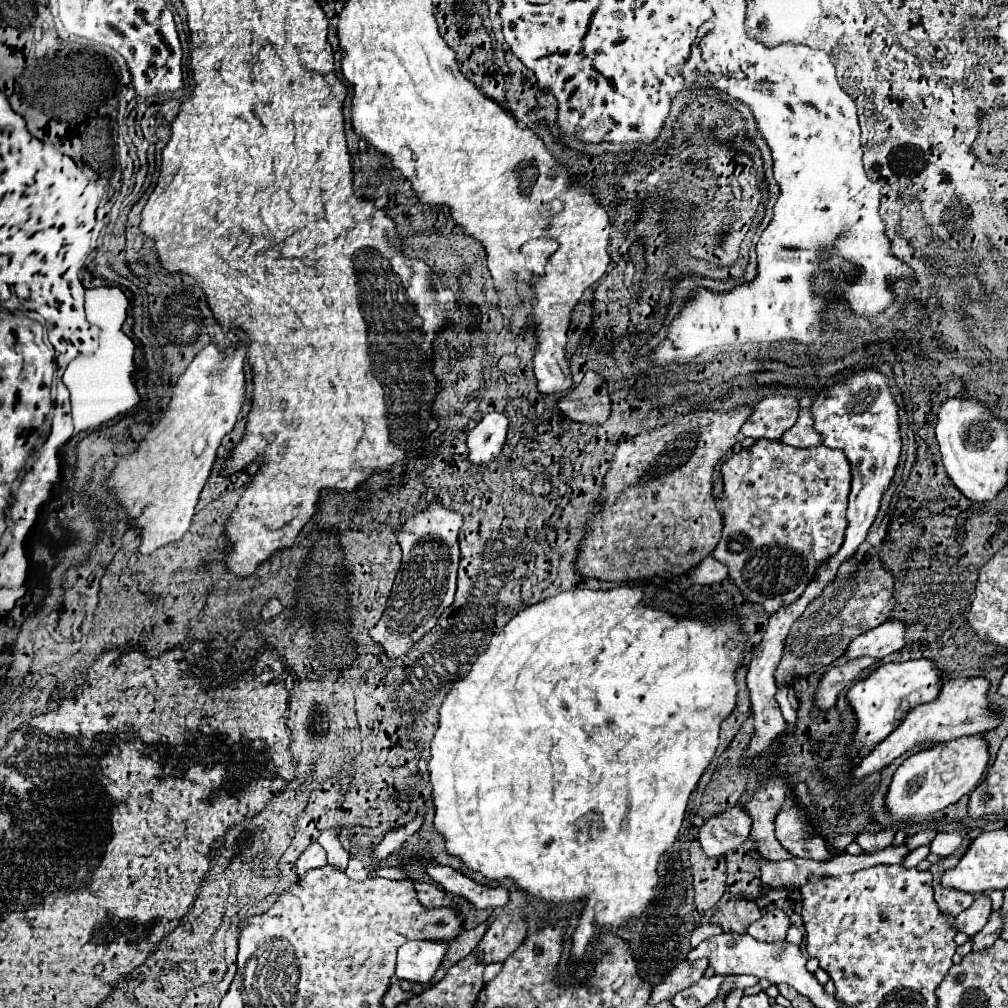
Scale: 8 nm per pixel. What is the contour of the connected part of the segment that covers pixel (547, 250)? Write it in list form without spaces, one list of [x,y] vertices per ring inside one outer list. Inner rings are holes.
[[[549,238],[531,240],[531,242],[525,246],[525,252],[527,252],[527,270],[541,274],[541,272],[543,272],[543,266],[545,266],[545,260],[547,260],[555,250],[557,250],[557,242],[555,242],[555,240],[549,240]]]

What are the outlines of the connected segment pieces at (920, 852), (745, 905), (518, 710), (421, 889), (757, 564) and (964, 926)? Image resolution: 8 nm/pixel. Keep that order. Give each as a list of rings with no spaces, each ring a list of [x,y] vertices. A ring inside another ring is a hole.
[[[930,844],[927,846],[921,846],[912,852],[901,862],[906,868],[916,867],[921,861],[925,860],[929,854]]]
[[[733,898],[725,906],[719,906],[717,912],[711,916],[713,924],[719,924],[723,932],[745,932],[749,924],[761,918],[761,910],[755,906],[753,900]]]
[[[617,586],[607,592],[573,588],[521,610],[503,626],[501,632],[491,636],[487,652],[477,658],[471,672],[455,682],[453,690],[443,700],[439,710],[439,728],[431,740],[429,772],[433,786],[431,796],[435,804],[433,826],[445,838],[447,854],[457,856],[467,870],[477,870],[491,882],[509,878],[521,892],[543,902],[583,902],[577,928],[571,936],[569,980],[575,980],[577,966],[583,964],[581,960],[587,954],[587,946],[597,934],[603,934],[605,928],[627,928],[629,920],[639,918],[655,900],[657,886],[661,882],[657,872],[659,860],[677,840],[689,796],[717,750],[721,722],[735,710],[737,684],[733,674],[745,648],[745,634],[739,626],[731,618],[715,620],[713,624],[705,624],[705,620],[677,620],[663,610],[643,606],[641,600],[643,592],[639,588]]]
[[[415,882],[415,888],[419,892],[421,904],[425,904],[425,906],[453,906],[455,908],[455,902],[439,886],[433,886],[429,882]]]
[[[763,438],[725,460],[721,472],[729,508],[723,512],[723,536],[713,550],[713,558],[729,568],[729,578],[735,580],[747,600],[761,604],[765,612],[773,614],[781,606],[795,602],[813,578],[817,566],[841,548],[851,490],[849,462],[841,450],[831,450],[827,446],[805,450],[787,446],[781,440]]]
[[[977,894],[973,906],[963,910],[955,918],[955,926],[957,926],[959,932],[965,932],[969,938],[973,938],[987,924],[989,914],[991,914],[991,898],[983,896],[983,894]]]

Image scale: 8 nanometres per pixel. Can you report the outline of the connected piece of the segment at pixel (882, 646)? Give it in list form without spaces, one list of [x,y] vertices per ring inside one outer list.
[[[885,622],[885,624],[869,630],[867,634],[861,634],[859,638],[855,638],[847,646],[845,654],[841,658],[837,658],[837,662],[829,664],[829,668],[839,666],[843,662],[849,662],[853,658],[863,658],[863,656],[881,660],[881,658],[901,650],[903,644],[905,644],[905,626],[903,626],[903,622]]]

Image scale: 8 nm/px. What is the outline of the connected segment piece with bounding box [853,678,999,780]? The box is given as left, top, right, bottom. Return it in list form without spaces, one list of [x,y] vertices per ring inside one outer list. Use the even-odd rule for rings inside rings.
[[[957,678],[957,680],[943,682],[941,692],[933,702],[913,708],[903,720],[903,724],[895,732],[891,732],[881,744],[877,744],[857,764],[857,768],[853,770],[853,780],[863,780],[883,770],[887,764],[891,764],[895,758],[899,758],[901,754],[905,754],[917,744],[939,744],[939,742],[947,742],[961,736],[973,736],[995,728],[999,720],[991,714],[991,708],[985,696],[987,688],[989,688],[989,682],[985,678]]]

